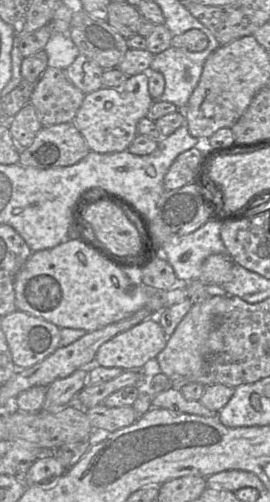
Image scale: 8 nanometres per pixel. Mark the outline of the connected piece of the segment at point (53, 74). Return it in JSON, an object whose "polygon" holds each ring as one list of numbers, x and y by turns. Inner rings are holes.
{"polygon":[[47,67,30,97,43,126,73,122,85,94,68,78,66,70]]}

